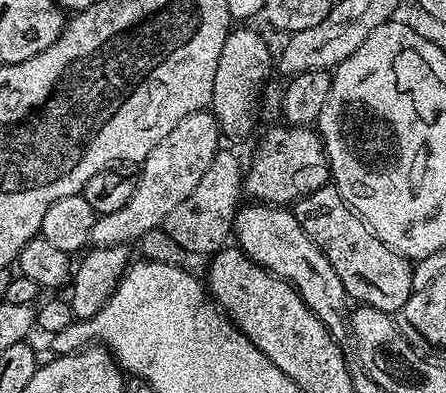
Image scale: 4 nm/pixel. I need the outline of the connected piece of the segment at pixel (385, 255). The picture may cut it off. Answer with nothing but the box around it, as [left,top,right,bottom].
[297,184,413,315]

